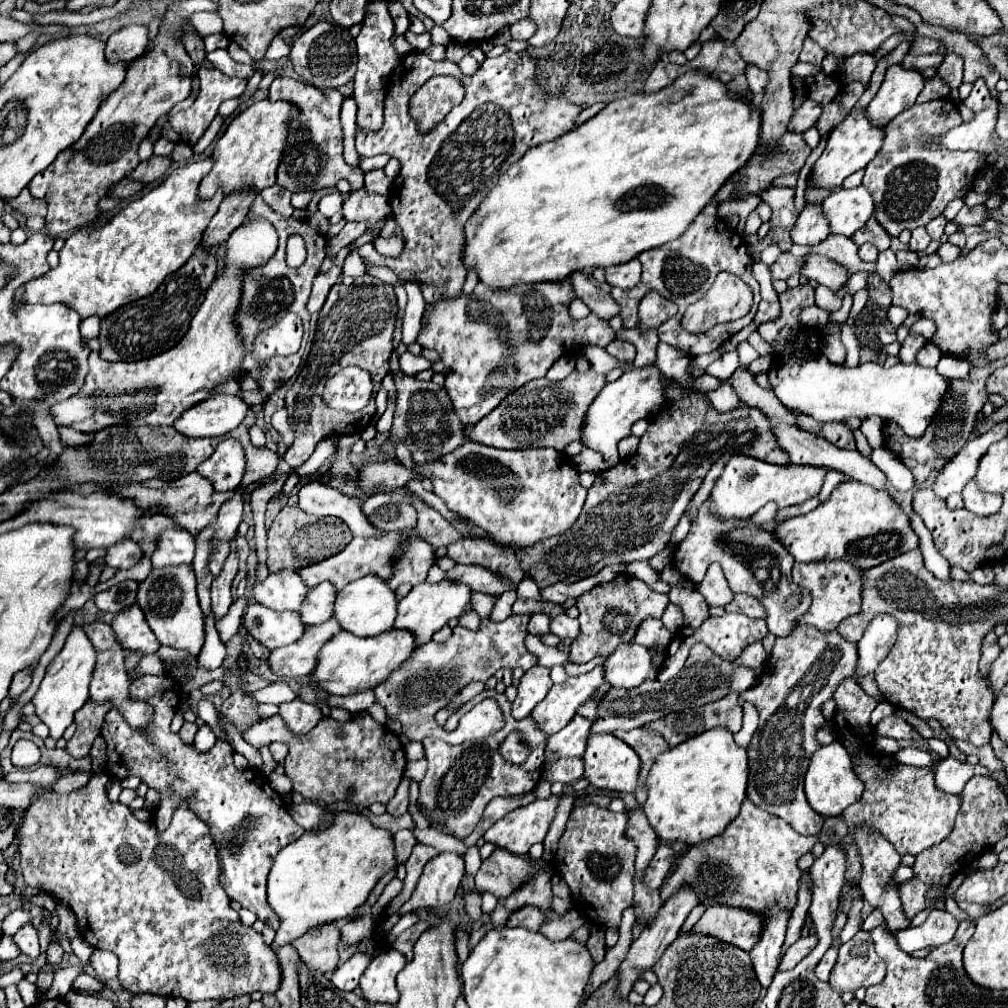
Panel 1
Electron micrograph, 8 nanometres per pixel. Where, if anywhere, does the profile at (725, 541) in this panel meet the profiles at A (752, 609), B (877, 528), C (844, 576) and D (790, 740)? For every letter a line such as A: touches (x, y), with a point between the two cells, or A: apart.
A: touches (758, 600)
B: touches (784, 546)
C: touches (791, 576)
D: touches (786, 635)

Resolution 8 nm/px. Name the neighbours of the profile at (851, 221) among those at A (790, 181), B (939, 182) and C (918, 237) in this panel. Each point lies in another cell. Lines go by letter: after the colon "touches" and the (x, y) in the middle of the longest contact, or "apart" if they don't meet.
A: apart
B: touches (871, 197)
C: apart

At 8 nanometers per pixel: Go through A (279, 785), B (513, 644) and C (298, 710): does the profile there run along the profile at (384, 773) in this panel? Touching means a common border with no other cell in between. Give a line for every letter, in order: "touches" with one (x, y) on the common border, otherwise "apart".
A: touches (290, 780)
B: touches (400, 740)
C: touches (295, 732)

